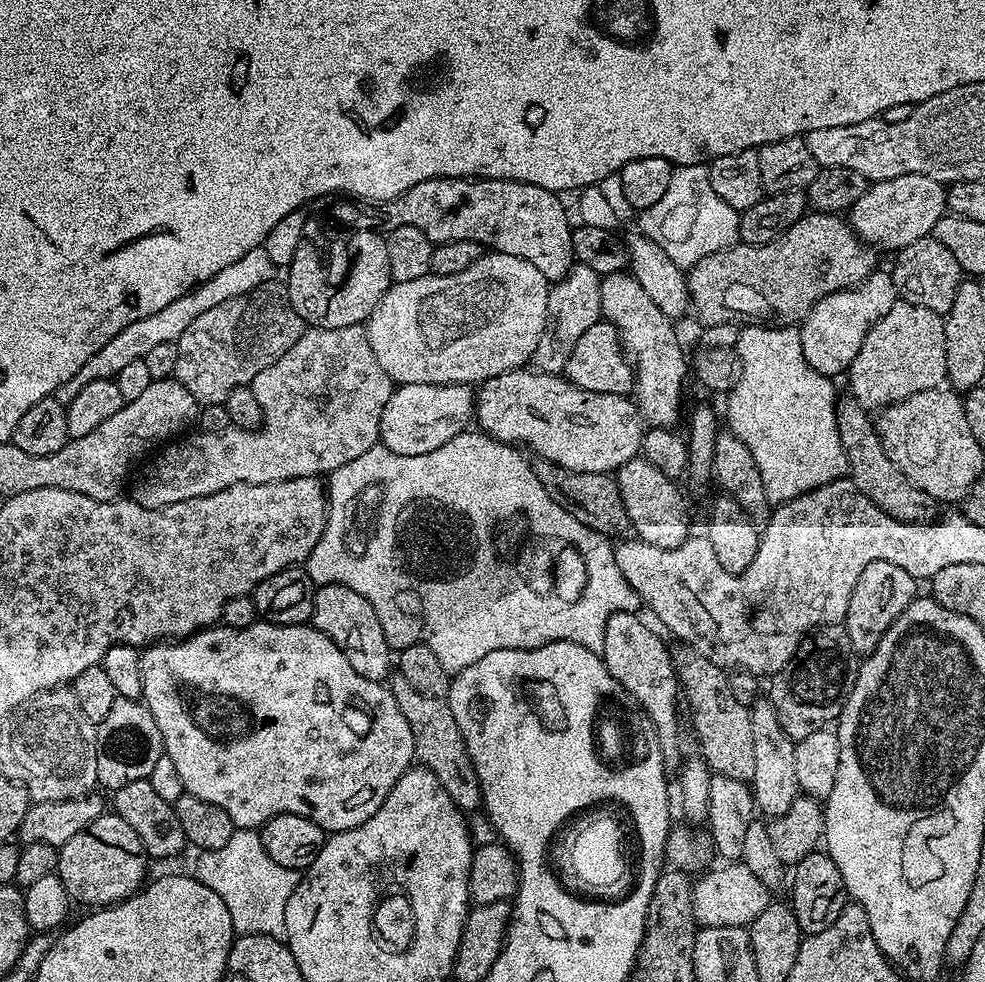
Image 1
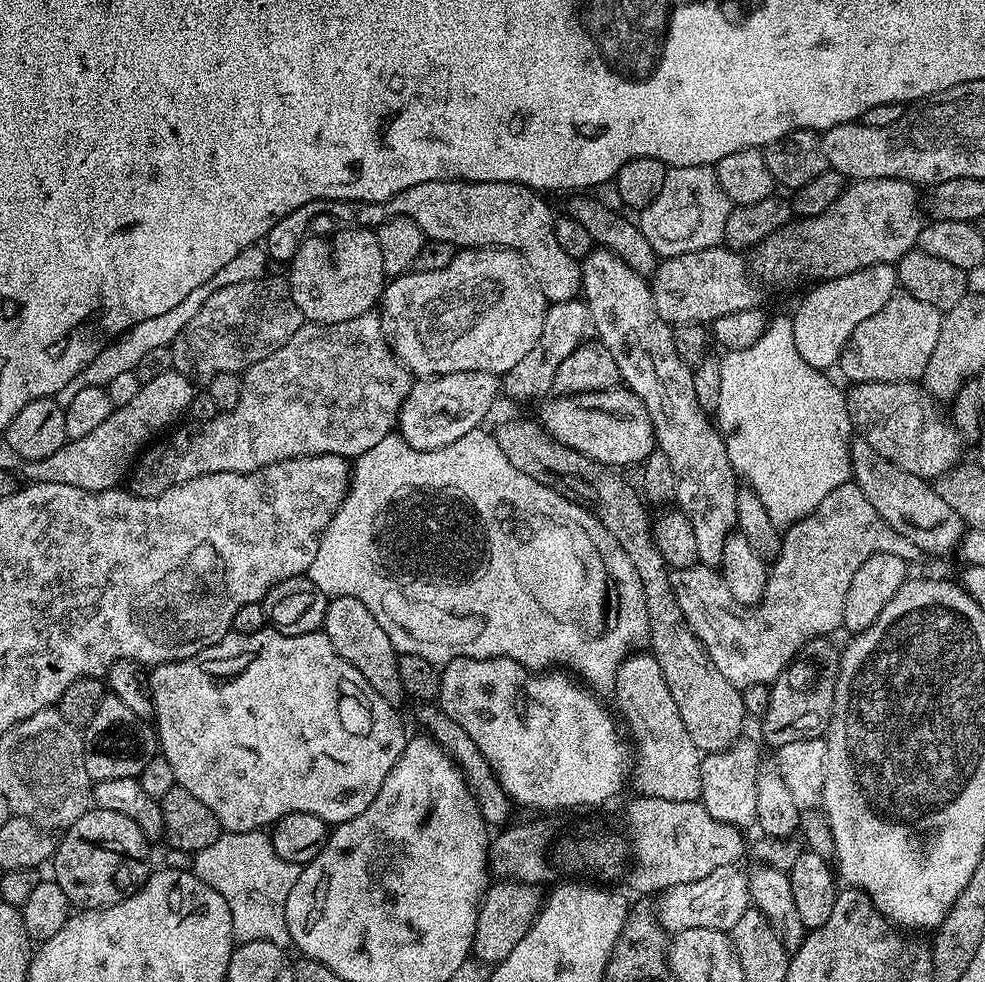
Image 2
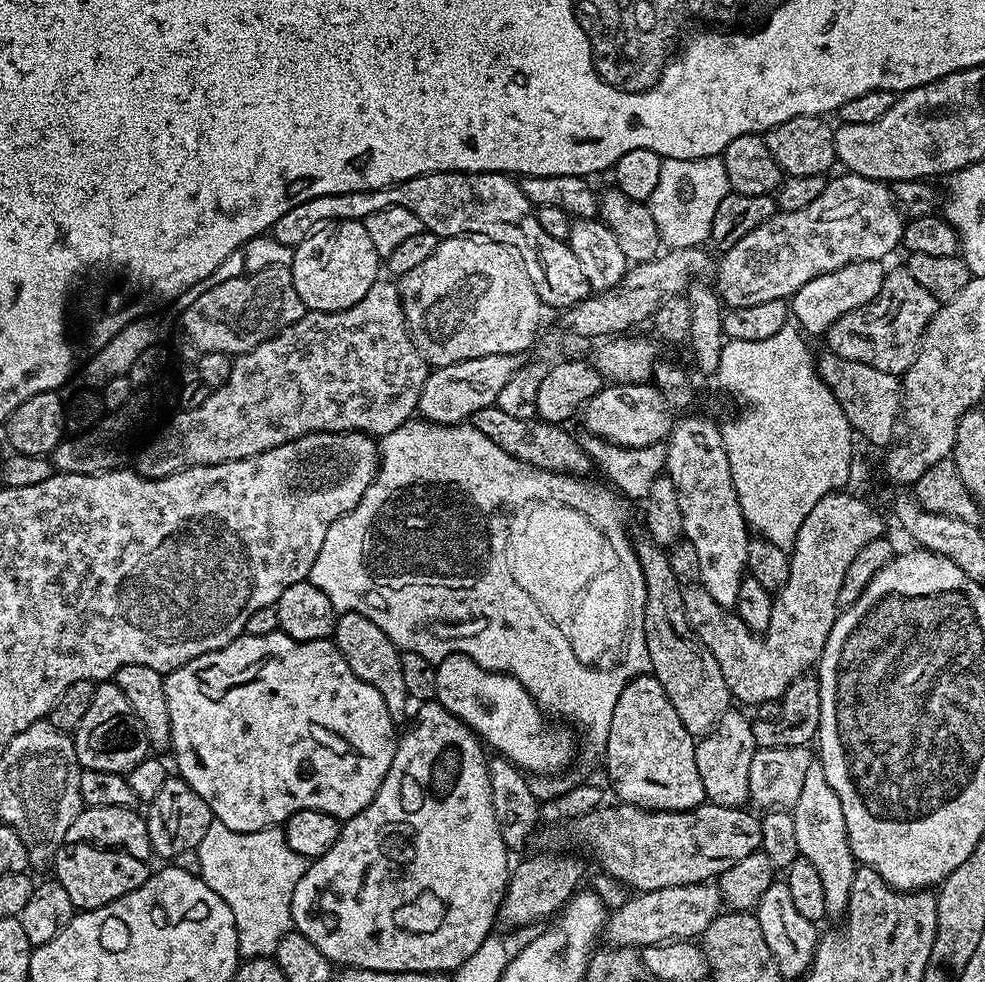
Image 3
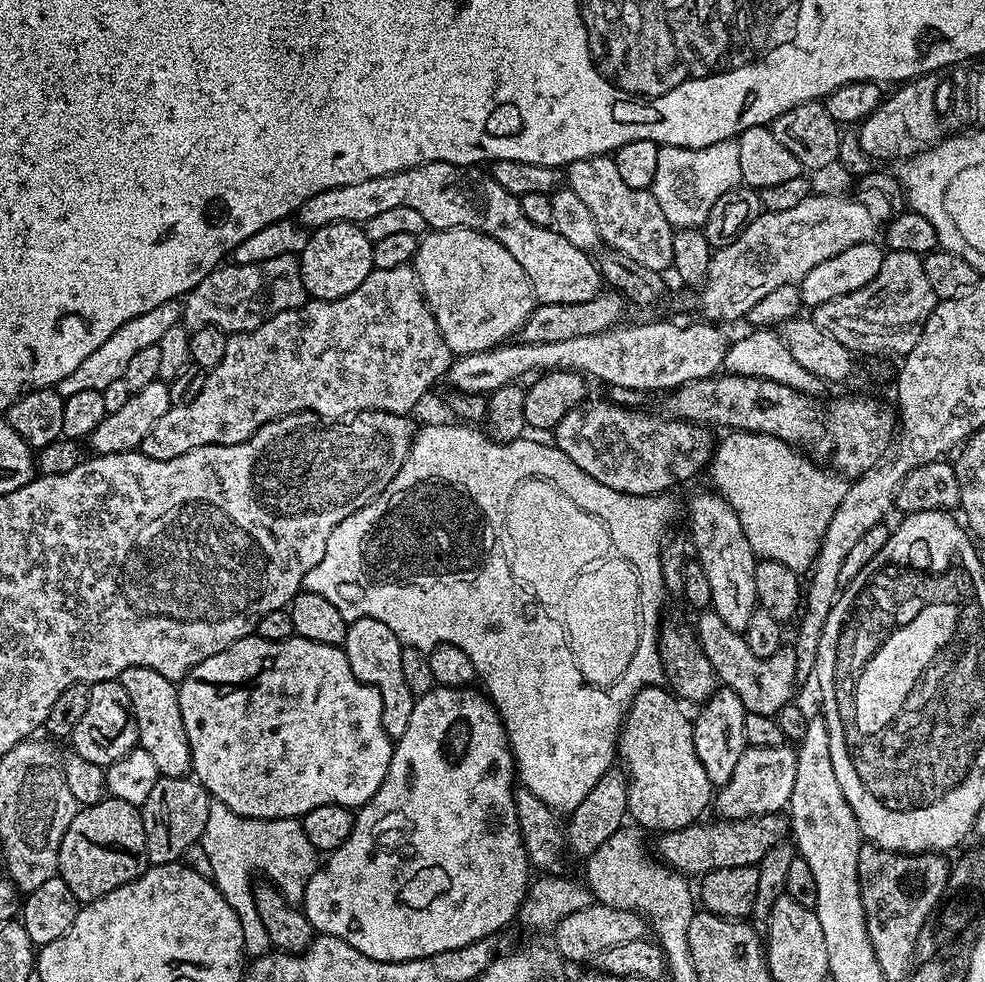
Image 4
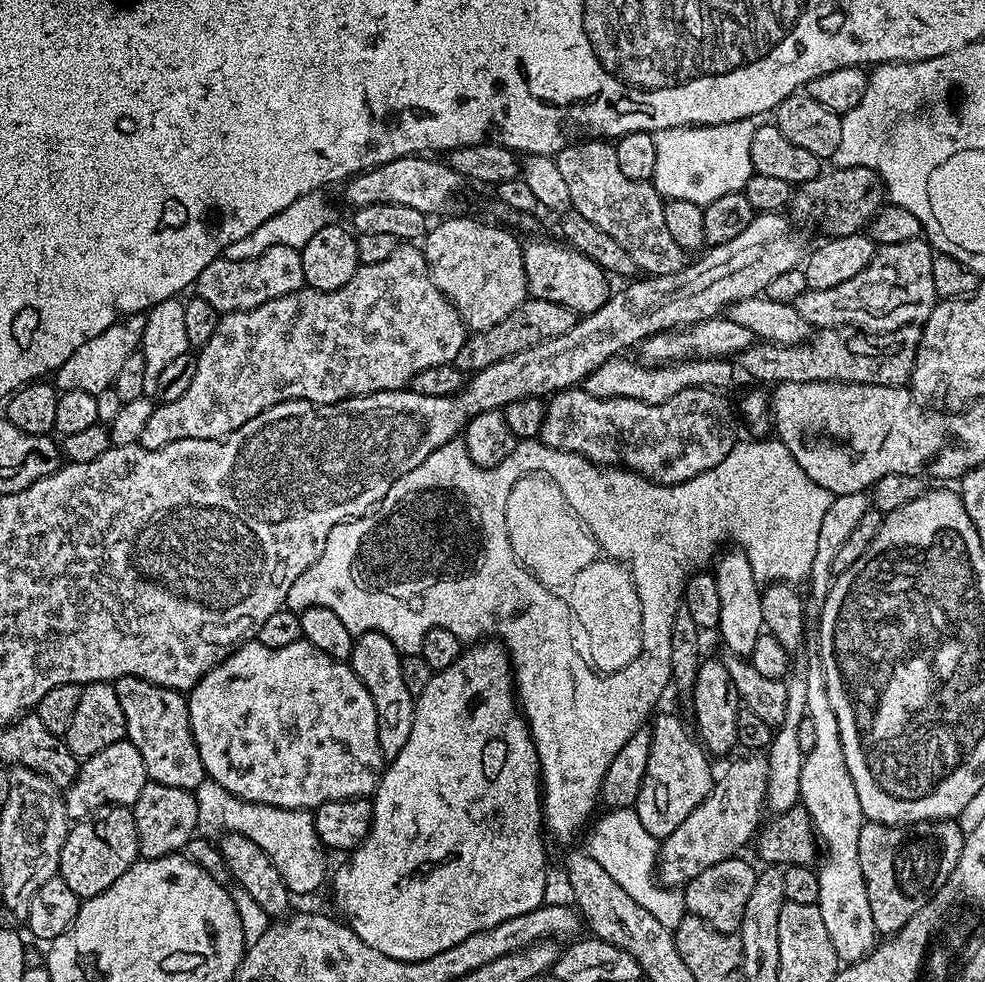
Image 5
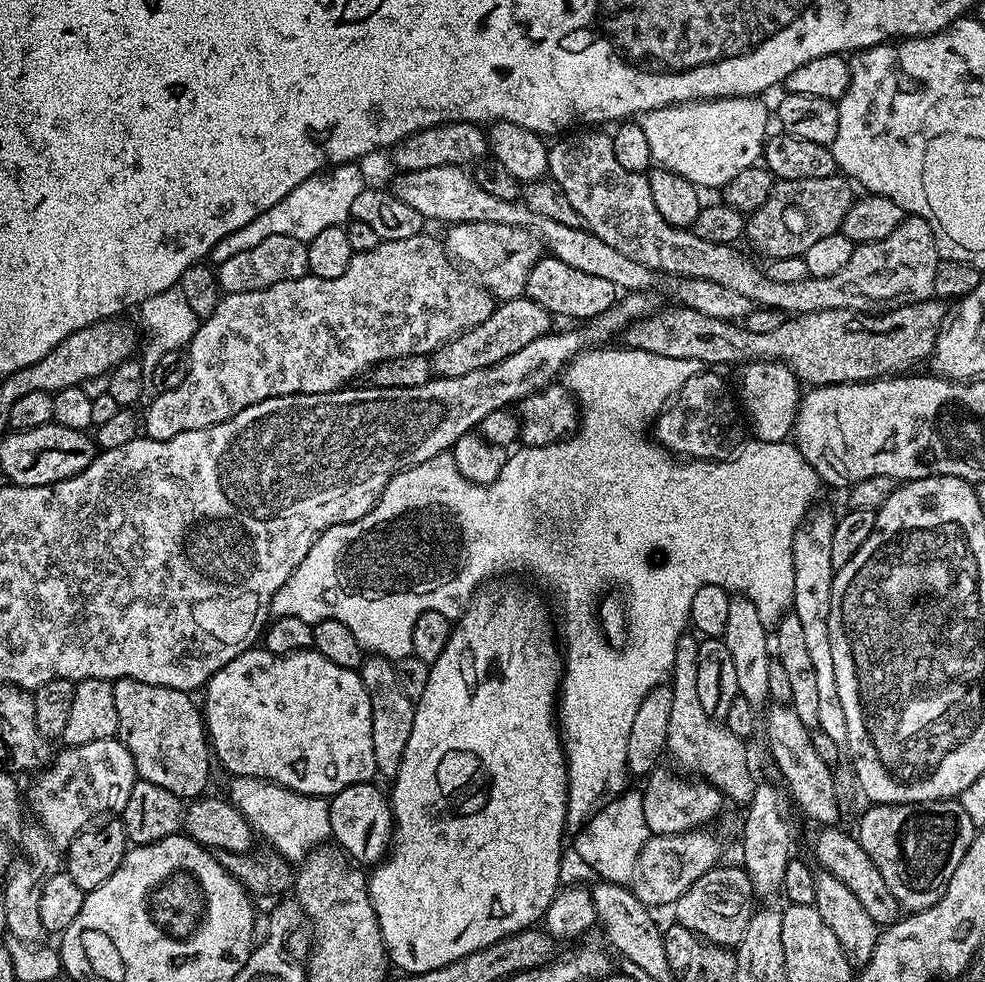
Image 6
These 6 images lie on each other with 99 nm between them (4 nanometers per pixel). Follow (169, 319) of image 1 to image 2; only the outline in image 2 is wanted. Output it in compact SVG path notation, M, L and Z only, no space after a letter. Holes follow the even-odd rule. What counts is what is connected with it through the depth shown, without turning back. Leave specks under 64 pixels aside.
M253 246L242 250L238 254L234 254L234 258L230 258L230 262L226 262L226 266L222 266L222 270L218 270L218 274L214 274L211 282L198 286L194 290L190 290L190 294L186 294L186 298L182 298L182 302L178 302L178 306L174 306L174 310L166 310L166 314L158 314L154 318L146 318L146 322L138 322L133 328L127 332L121 332L119 337L106 345L102 351L94 358L82 372L70 382L66 382L66 386L62 386L62 390L58 390L54 399L60 405L67 404L68 400L79 388L83 388L86 384L99 384L106 386L110 382L110 378L116 377L117 374L126 374L136 369L138 362L142 362L143 356L149 350L158 350L171 345L172 339L181 332L186 326L186 322L190 318L194 318L194 314L198 314L198 310L202 308L206 302L206 298L210 298L210 294L214 294L217 288L222 286L230 286L234 282L246 282L254 280L257 276L265 275L264 260L266 261L266 252L263 247Z

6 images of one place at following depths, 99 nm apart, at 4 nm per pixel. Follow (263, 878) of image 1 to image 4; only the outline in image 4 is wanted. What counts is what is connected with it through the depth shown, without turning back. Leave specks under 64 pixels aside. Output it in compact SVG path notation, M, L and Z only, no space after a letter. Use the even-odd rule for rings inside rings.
M213 802L210 814L206 814L206 830L200 835L198 848L199 851L204 851L204 856L208 859L207 871L212 883L222 894L222 898L230 902L230 910L238 914L245 957L268 955L270 945L266 926L262 926L262 918L258 918L252 875L255 872L265 872L273 880L269 881L285 898L293 902L303 901L308 880L318 867L318 853L314 846L310 846L310 838L306 838L303 823L296 818L259 820L239 816L226 805Z

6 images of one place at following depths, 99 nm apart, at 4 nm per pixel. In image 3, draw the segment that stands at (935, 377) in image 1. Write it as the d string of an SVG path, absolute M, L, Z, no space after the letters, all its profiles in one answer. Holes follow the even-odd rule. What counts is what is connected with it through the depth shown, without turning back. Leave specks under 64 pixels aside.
M900 266L893 272L891 269L885 275L882 290L878 290L869 304L858 310L850 310L850 314L842 314L842 318L838 318L838 322L828 328L827 347L843 360L866 362L866 366L874 366L874 370L899 377L914 362L920 340L928 323L934 318L937 307L938 301L934 294L918 286L907 267Z

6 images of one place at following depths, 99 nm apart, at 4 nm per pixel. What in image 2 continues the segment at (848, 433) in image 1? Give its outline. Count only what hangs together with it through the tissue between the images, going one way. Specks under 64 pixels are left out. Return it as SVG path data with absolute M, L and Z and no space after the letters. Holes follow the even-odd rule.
M863 438L853 439L850 458L852 480L860 487L862 494L866 494L866 502L870 502L870 506L874 506L881 518L909 545L913 544L932 556L944 556L961 547L966 535L964 519L946 506L944 499L925 477L902 470L895 460L882 458Z

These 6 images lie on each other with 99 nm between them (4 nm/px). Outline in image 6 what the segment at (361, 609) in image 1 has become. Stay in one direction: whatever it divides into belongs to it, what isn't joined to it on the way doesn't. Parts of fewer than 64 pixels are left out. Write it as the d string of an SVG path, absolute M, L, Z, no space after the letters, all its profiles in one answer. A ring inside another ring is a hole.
M375 654L365 655L364 664L358 670L360 681L368 688L372 707L372 733L374 734L374 762L382 777L395 778L398 766L402 766L402 754L406 754L406 742L410 742L410 730L414 726L416 709L414 701L406 698L398 687L398 674L393 661Z

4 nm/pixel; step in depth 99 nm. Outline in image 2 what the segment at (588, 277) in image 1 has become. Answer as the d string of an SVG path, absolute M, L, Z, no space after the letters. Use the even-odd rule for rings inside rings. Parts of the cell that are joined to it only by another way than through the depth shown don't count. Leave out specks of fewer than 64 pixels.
M583 299L558 300L549 303L544 309L542 334L538 334L538 342L525 356L514 362L502 376L502 392L512 400L532 400L535 396L543 397L551 389L554 374L558 374L558 366L585 339L584 331L589 331L590 317L588 306Z

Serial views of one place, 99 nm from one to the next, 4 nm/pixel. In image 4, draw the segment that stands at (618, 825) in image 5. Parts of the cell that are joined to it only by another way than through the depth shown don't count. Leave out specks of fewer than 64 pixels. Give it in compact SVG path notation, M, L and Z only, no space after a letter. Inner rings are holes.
M620 829L612 834L594 854L587 857L585 883L599 903L614 909L630 909L632 912L639 912L644 916L649 925L654 926L654 932L657 936L655 939L664 951L666 964L672 960L689 960L689 926L696 913L696 896L693 887L691 890L688 884L690 883L689 879L685 875L659 861L654 860L653 863L646 857L642 840L638 836L639 831L634 830Z

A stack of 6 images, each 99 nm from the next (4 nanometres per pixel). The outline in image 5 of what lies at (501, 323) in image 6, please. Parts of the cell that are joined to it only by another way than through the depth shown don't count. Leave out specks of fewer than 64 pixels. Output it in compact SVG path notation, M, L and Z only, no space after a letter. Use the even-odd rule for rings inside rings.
M527 299L518 305L509 316L502 318L498 326L490 326L484 332L472 332L458 350L455 365L465 374L475 374L486 370L486 366L494 366L514 354L522 354L522 350L530 350L530 346L538 346L550 338L558 338L566 334L578 319L577 313L566 306L558 306L558 302Z

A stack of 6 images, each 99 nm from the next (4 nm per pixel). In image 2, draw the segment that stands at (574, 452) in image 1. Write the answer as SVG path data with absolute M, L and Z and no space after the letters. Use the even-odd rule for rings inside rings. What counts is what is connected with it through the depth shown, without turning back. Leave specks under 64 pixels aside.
M627 386L607 388L605 392L583 392L577 396L557 395L552 399L556 400L545 399L543 401L545 404L540 408L539 423L543 424L544 429L557 440L586 454L592 460L597 460L600 464L620 466L616 464L637 463L639 465L657 447L656 431L650 422L650 414L642 398L638 398L638 394L634 394Z

